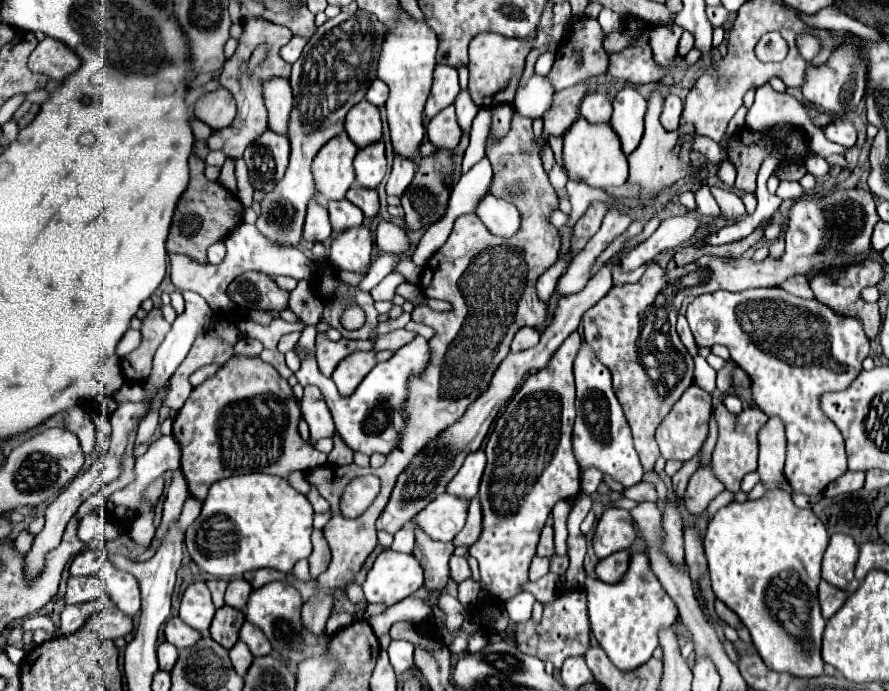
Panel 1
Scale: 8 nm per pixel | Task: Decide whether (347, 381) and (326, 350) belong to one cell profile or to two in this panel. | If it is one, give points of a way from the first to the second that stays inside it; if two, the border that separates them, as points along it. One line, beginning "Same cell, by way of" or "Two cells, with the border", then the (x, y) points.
Two cells, with the border (331, 377), (339, 362), (342, 362), (349, 354), (358, 351), (372, 351)

